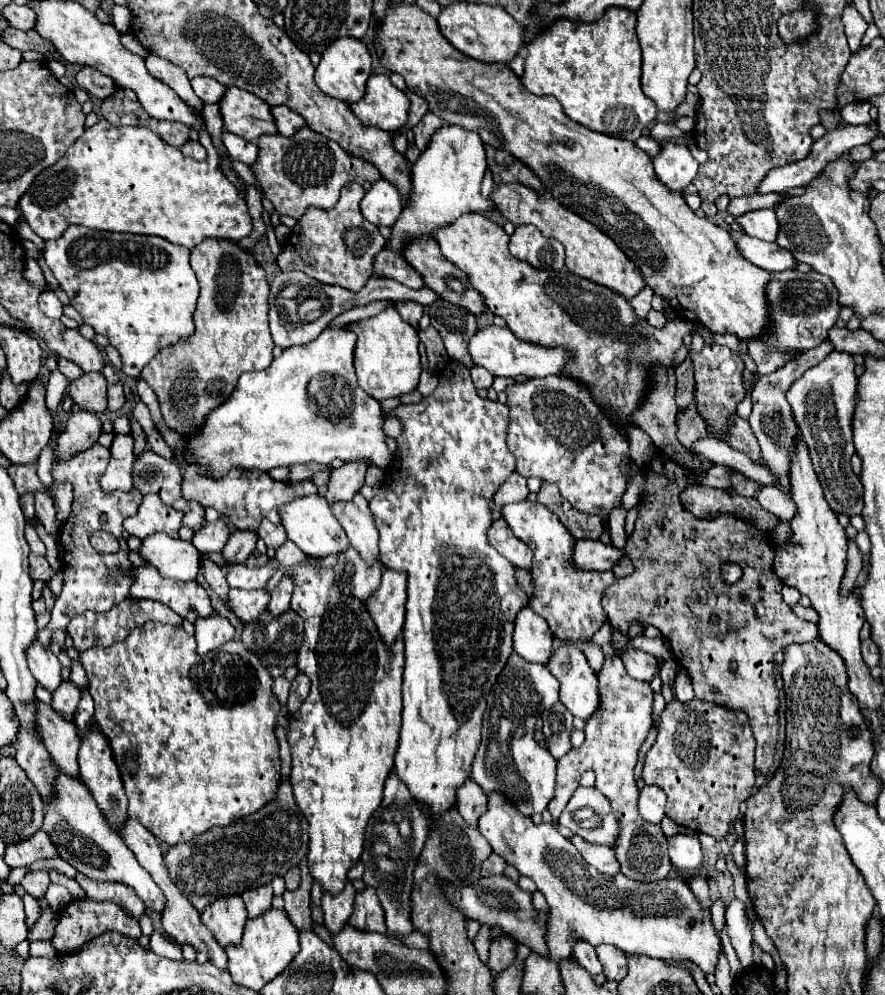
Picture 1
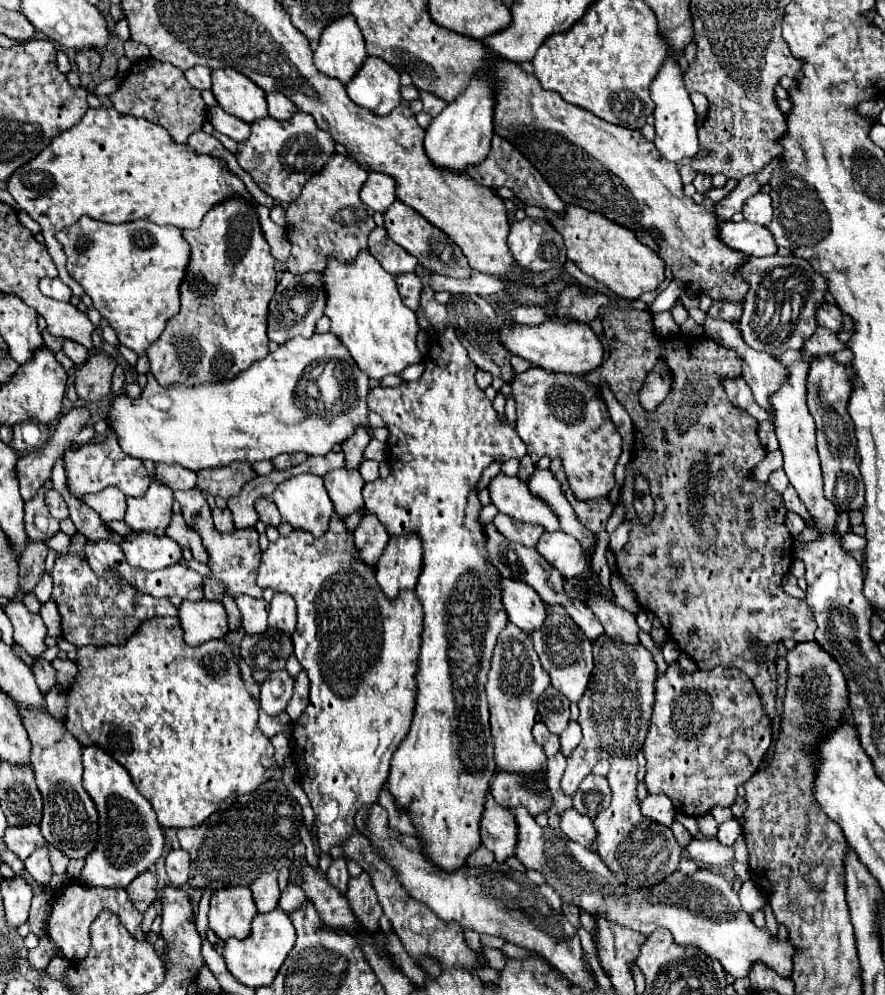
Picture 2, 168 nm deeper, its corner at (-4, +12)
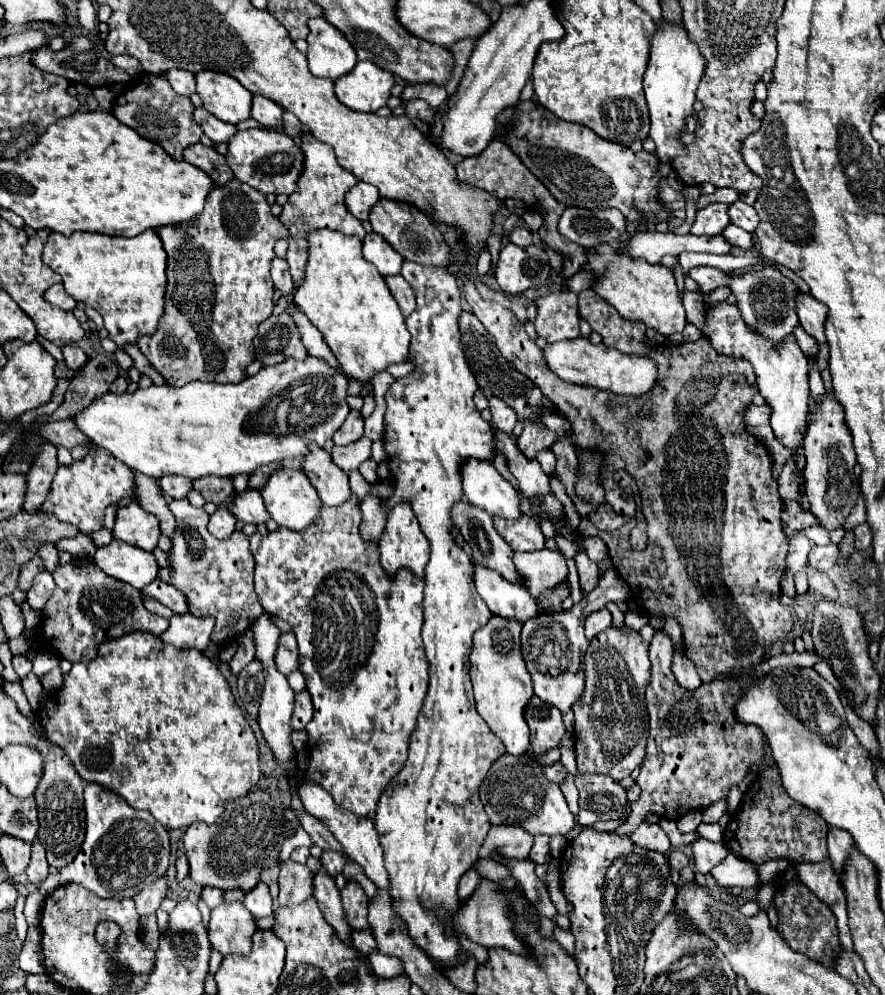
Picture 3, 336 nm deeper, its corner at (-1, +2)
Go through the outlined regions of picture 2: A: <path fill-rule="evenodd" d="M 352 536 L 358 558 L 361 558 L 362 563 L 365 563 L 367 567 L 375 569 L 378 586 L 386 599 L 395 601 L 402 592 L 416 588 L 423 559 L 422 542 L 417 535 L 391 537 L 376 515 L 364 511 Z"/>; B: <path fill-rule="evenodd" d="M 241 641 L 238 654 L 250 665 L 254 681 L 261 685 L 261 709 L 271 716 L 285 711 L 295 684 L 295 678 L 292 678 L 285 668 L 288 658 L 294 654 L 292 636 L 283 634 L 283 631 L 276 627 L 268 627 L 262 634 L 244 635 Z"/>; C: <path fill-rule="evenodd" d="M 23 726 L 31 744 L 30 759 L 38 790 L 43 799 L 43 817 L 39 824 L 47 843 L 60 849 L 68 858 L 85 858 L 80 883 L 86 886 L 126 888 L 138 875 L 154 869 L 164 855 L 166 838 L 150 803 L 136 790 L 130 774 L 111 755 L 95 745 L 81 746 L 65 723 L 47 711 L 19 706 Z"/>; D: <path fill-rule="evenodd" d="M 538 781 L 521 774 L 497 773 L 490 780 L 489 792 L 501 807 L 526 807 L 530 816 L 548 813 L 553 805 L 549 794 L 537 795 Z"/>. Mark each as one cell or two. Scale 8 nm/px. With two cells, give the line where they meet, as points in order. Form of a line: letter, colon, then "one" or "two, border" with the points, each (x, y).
A: two, border (391, 537), (381, 552), (375, 568)
B: two, border (284, 668), (269, 673), (261, 684)
C: two, border (81, 746), (82, 786), (93, 801), (98, 816), (97, 840), (94, 847), (84, 857)
D: one

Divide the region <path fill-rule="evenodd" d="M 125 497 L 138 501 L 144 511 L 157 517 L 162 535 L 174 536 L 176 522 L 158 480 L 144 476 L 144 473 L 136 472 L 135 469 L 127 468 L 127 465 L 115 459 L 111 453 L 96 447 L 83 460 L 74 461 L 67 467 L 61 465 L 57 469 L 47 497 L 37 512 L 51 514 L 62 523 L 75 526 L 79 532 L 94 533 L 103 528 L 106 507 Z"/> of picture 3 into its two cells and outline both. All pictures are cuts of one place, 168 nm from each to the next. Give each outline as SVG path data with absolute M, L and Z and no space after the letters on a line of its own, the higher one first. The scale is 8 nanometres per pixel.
M94 448L81 461L69 466L61 465L51 482L47 497L40 505L38 514L51 514L62 523L73 525L79 532L88 534L103 528L106 507L123 498L135 497L135 481L132 469L127 468L111 453Z
M135 469L132 472L134 473L135 481L134 500L138 501L144 511L157 517L162 535L167 537L174 536L176 522L174 515L169 510L167 498L161 491L158 480L144 476L144 473L136 472Z

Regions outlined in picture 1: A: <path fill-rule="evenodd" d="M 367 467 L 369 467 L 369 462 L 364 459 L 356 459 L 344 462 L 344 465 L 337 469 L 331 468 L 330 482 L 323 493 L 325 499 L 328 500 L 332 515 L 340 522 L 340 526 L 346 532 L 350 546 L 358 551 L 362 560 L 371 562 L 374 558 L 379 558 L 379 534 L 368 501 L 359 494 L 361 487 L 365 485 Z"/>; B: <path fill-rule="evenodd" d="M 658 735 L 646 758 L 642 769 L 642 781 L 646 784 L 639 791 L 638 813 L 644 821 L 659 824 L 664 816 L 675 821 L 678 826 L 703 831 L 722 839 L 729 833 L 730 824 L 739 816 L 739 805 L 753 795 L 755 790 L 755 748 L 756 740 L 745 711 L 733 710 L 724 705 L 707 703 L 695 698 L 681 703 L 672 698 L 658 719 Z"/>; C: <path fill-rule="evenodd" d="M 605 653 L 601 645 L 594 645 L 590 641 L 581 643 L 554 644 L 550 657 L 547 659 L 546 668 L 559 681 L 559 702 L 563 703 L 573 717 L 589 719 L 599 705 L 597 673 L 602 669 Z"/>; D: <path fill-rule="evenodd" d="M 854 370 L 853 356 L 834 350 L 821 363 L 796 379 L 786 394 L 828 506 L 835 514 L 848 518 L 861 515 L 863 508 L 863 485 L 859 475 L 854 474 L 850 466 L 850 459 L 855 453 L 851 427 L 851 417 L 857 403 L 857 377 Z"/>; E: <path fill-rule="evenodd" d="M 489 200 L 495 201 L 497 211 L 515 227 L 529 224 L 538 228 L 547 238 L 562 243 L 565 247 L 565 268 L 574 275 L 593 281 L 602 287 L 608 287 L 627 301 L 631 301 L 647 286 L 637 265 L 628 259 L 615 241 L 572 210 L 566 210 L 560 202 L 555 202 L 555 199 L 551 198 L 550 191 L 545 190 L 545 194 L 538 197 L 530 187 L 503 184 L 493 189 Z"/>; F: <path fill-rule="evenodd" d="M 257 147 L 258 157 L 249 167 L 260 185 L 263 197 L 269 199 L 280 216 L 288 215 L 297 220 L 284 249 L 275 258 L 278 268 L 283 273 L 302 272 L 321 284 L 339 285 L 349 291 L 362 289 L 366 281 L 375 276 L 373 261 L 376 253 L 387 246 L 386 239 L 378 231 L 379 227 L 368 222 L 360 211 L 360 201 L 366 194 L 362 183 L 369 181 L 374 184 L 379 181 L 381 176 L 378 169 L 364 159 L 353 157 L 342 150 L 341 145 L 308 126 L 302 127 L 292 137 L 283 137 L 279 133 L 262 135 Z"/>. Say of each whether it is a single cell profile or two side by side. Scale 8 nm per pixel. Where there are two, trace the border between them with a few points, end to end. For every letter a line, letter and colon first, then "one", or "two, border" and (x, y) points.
A: two, border (358, 494), (351, 499), (335, 500), (329, 504)
B: two, border (646, 786), (655, 785), (665, 795), (665, 815)
C: two, border (580, 643), (578, 645), (579, 649), (596, 674)
D: one
E: one
F: two, border (361, 184), (348, 182), (332, 206), (327, 209), (310, 206), (297, 220)

